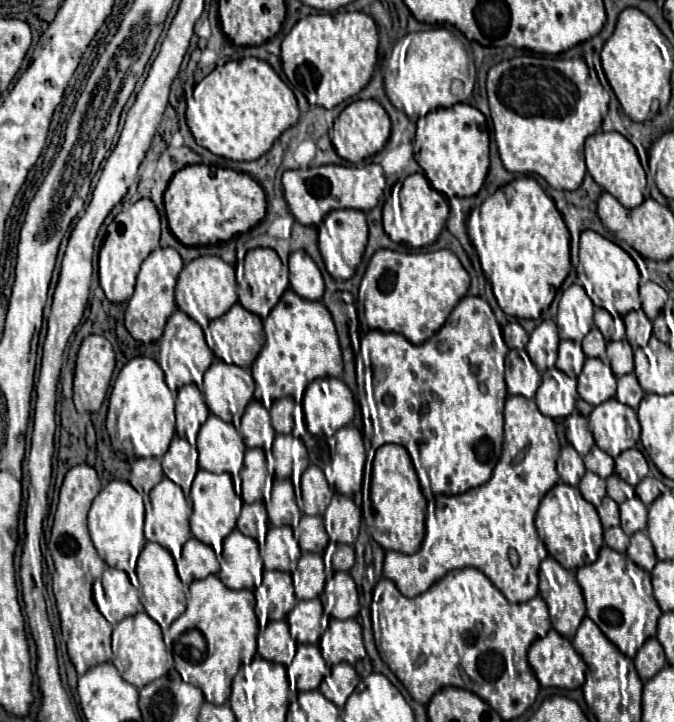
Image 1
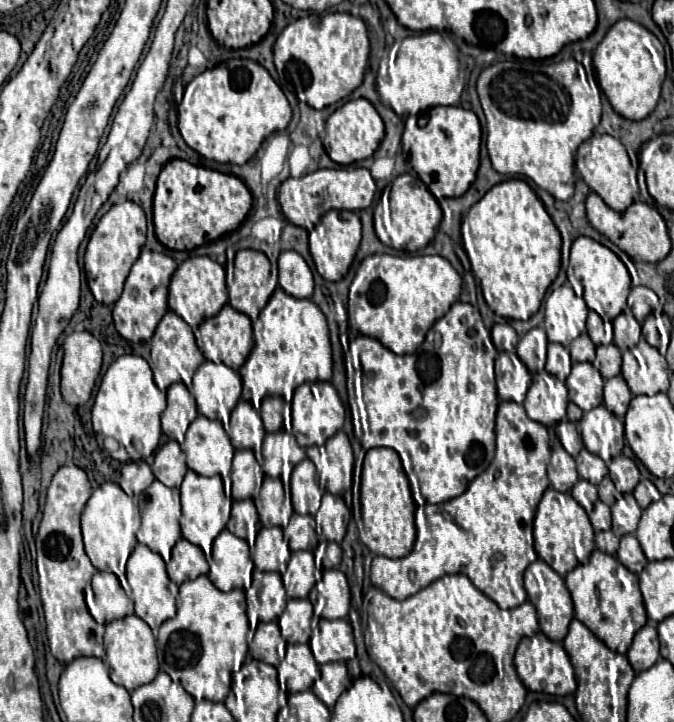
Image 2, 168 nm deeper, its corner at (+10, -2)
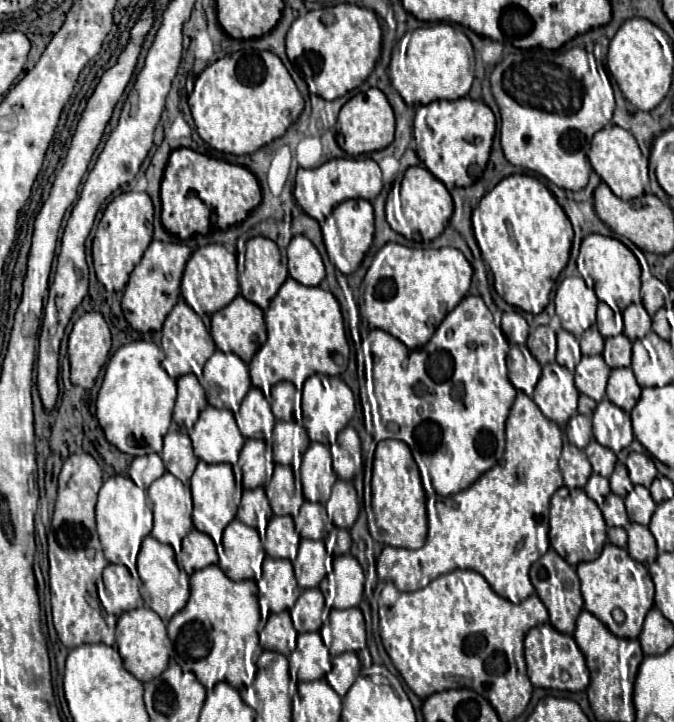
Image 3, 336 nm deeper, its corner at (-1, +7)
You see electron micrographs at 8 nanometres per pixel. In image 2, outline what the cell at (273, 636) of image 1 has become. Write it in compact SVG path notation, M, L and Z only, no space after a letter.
M272 621L258 625L254 638L249 645L249 653L256 660L261 659L277 666L285 656L286 647L287 643L282 638L280 624Z

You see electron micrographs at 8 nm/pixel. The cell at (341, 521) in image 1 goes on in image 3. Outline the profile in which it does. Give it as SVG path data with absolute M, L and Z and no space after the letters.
M343 479L333 485L331 499L327 501L327 515L329 519L343 529L351 529L357 515L359 515L359 501L355 487Z

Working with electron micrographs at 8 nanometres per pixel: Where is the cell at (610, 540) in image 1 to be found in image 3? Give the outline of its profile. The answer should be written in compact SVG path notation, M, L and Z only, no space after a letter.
M611 527L609 531L607 531L607 537L609 537L609 541L613 543L613 545L617 545L617 547L627 547L627 531L623 529L623 527Z

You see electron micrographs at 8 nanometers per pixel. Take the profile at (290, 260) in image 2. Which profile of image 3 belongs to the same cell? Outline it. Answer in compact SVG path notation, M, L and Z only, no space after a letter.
M295 235L287 247L289 275L301 285L315 287L325 279L325 267L319 251L303 235Z

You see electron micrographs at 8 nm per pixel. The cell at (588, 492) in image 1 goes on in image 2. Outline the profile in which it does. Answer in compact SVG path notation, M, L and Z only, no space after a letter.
M582 478L576 482L576 486L572 488L572 496L574 500L585 509L587 513L593 510L594 502L598 500L598 490L594 484L590 482L584 482Z

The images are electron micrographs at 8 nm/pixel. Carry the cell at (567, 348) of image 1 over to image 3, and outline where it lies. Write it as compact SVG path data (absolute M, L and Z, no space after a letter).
M561 329L557 333L557 363L565 365L571 371L575 371L579 359L581 359L579 341L571 333L567 333L565 329Z

